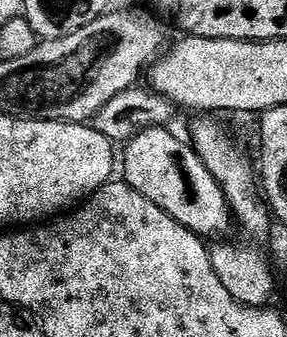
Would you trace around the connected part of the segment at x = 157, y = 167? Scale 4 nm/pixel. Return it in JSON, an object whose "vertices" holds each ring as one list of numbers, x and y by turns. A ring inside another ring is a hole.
{"vertices":[[163,126,147,128,128,142,124,147,125,174,123,174,123,180,131,188,135,188,135,192,147,196,147,200,151,200,151,204,163,208,163,212,167,212,167,216,171,216,179,224,186,226,191,233,198,236,221,234,228,228,229,222,231,226,229,201,219,188,215,176,211,176,211,172,203,164,197,151,188,141,180,142,171,131,172,129]]}

